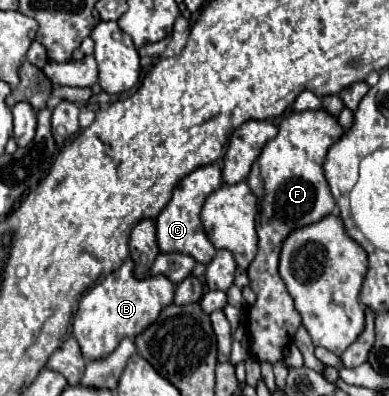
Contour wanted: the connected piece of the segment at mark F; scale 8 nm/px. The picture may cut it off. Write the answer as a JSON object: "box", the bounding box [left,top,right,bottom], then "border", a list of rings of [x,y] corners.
{"box":[247,110,343,364],"border":[[[317,110],[317,112],[295,112],[279,124],[279,134],[265,144],[261,152],[261,180],[265,196],[259,204],[259,252],[247,268],[249,286],[257,294],[253,306],[247,308],[247,332],[251,336],[249,352],[257,362],[275,364],[283,358],[283,348],[293,342],[297,328],[301,326],[299,312],[293,306],[283,278],[279,276],[279,250],[283,238],[301,226],[319,222],[321,218],[335,212],[335,200],[323,174],[323,160],[331,144],[343,136],[343,128],[337,118]]]}

